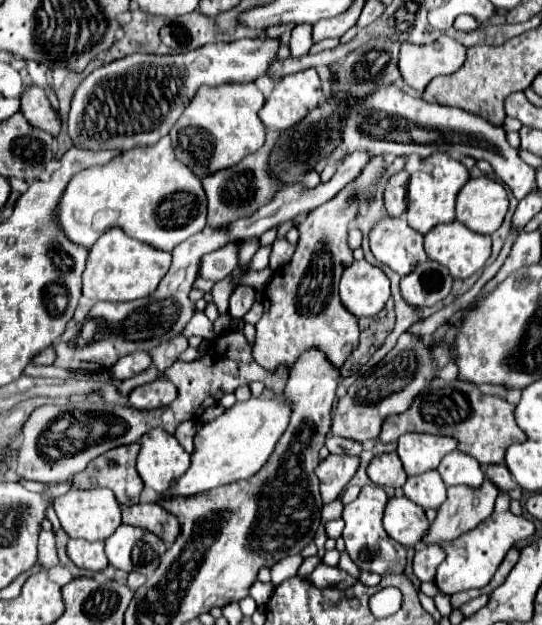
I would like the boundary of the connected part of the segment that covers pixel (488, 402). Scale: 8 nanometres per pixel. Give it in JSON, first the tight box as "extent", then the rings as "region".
{"extent":[379,379,525,465],"region":[[[433,379],[411,403],[411,407],[399,415],[387,417],[383,423],[379,439],[383,443],[397,441],[403,433],[431,433],[447,435],[457,439],[459,451],[475,457],[481,465],[501,463],[509,445],[525,441],[525,433],[515,423],[515,405],[509,401],[481,393],[477,385],[467,385],[463,381],[443,381]]]}

